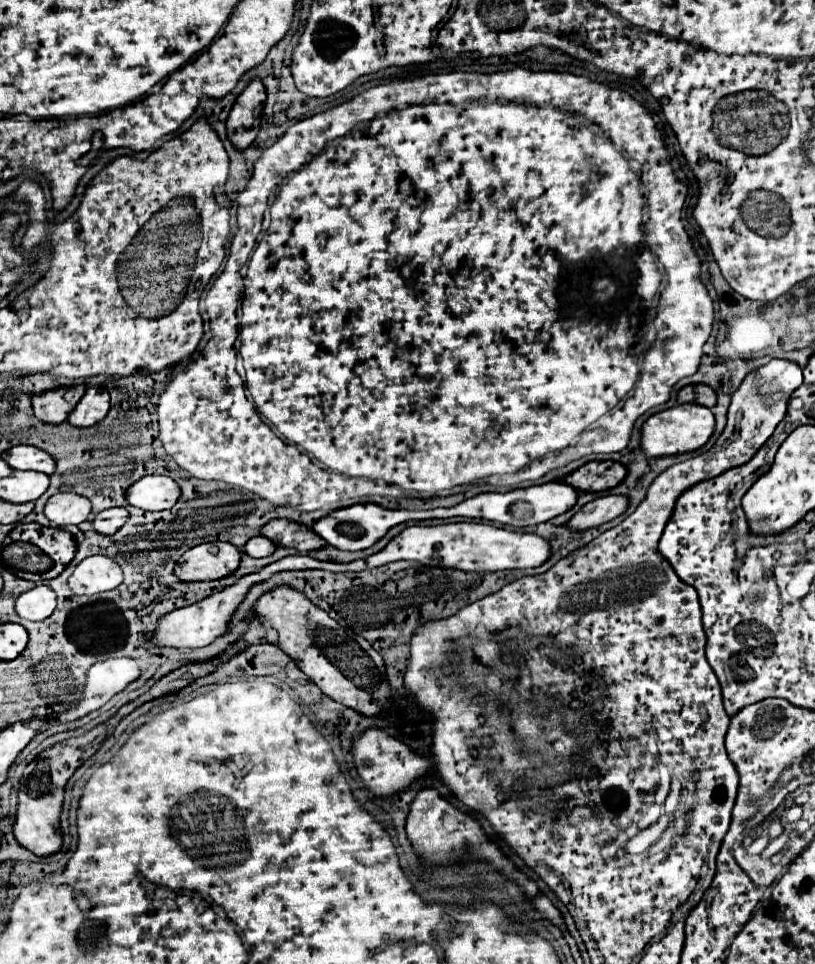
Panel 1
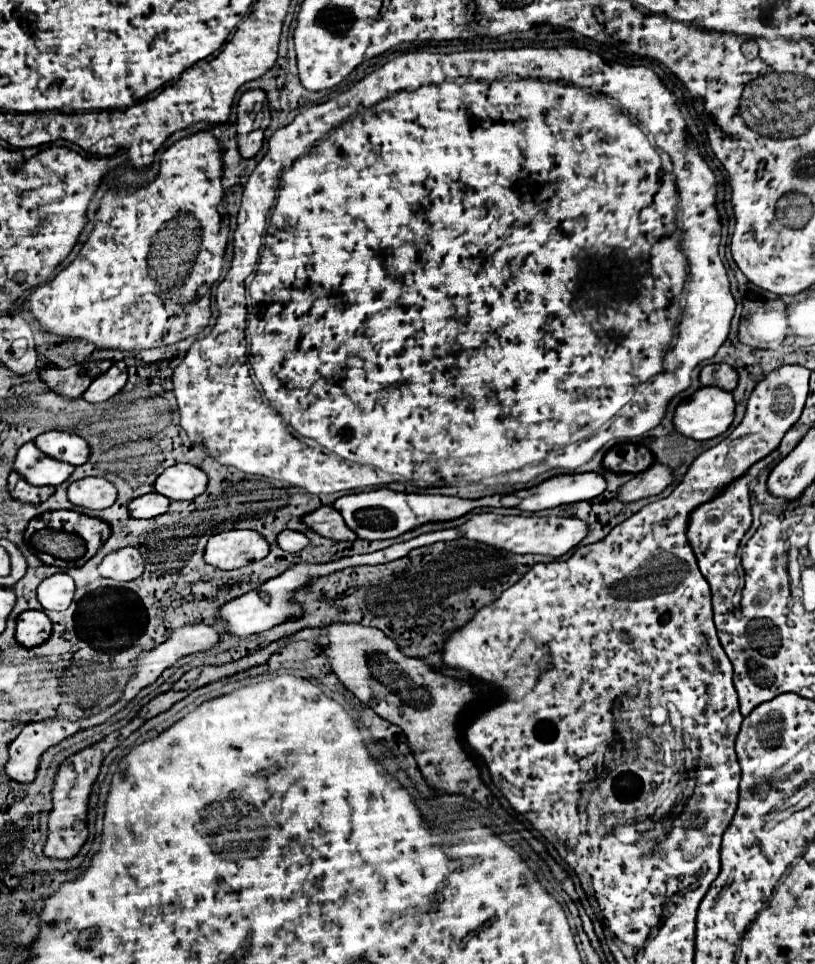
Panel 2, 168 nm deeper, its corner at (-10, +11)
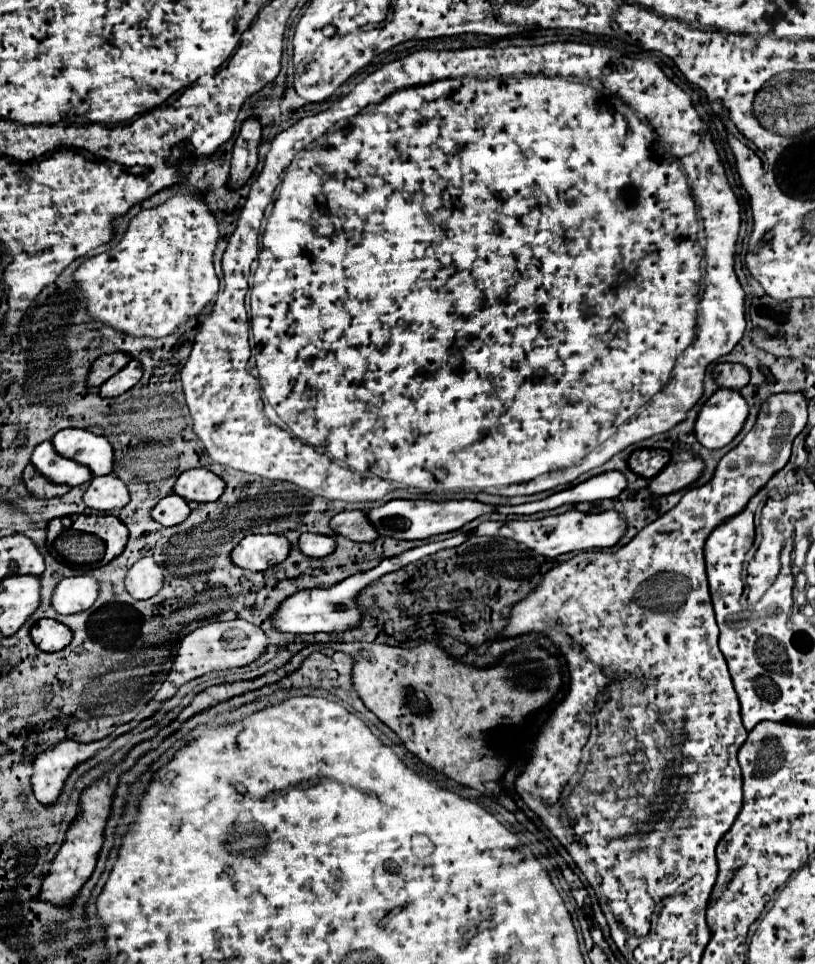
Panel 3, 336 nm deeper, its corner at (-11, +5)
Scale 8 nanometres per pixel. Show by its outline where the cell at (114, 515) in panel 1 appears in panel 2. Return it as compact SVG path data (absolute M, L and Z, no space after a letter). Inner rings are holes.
M150 492L140 498L134 498L132 504L128 504L128 510L134 518L156 518L168 512L170 502L172 500L168 500L166 496L160 496L158 492Z

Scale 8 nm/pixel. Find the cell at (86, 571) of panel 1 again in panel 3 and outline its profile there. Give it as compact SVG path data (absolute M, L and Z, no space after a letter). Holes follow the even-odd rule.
M141 558L127 570L125 590L137 600L151 598L153 594L157 594L161 586L163 586L163 572L153 558Z

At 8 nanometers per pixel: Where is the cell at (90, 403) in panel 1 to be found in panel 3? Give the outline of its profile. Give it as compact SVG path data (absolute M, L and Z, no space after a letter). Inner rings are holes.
M131 360L121 372L117 372L115 376L111 376L107 382L101 384L99 388L99 396L101 398L115 398L115 396L121 396L123 392L127 392L129 388L133 388L139 378L141 378L143 370L141 370L141 364L137 360Z

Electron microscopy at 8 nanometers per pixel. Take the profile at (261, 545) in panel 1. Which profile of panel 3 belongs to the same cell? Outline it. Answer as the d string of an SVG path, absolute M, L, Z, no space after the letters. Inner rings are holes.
M301 534L299 550L305 556L321 558L321 556L327 556L335 550L335 542L329 536L321 536L321 534Z

